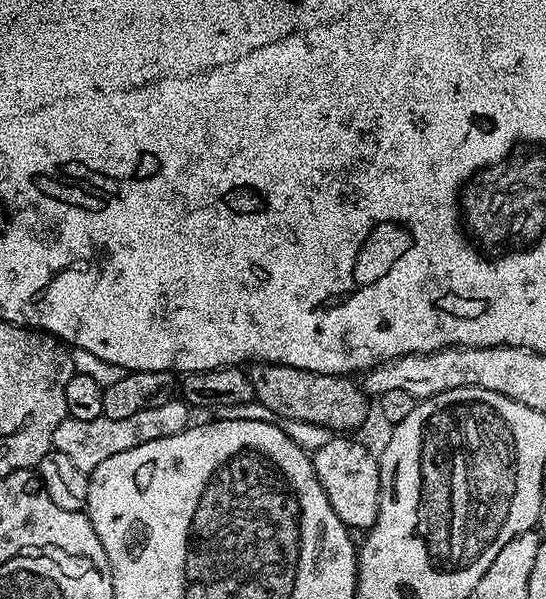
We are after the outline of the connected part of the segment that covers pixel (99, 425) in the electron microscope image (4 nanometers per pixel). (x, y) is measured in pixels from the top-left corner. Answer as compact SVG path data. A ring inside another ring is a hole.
M173 399L162 403L159 407L149 407L146 411L138 411L126 419L74 419L65 417L54 431L53 449L62 451L74 462L74 467L83 473L92 473L98 463L110 459L110 455L119 455L122 451L130 451L130 447L142 447L142 443L154 443L154 439L166 439L170 435L178 435L189 428L188 412L190 406L183 399Z

